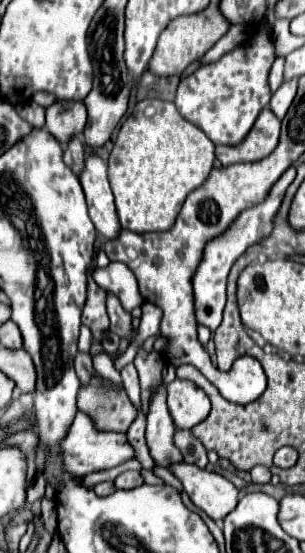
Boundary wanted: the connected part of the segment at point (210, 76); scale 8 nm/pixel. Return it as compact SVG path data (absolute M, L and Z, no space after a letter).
M262 22L254 24L238 48L212 64L204 64L180 82L174 100L178 112L212 138L214 144L240 144L272 96L268 72L274 58L274 42L268 28Z

